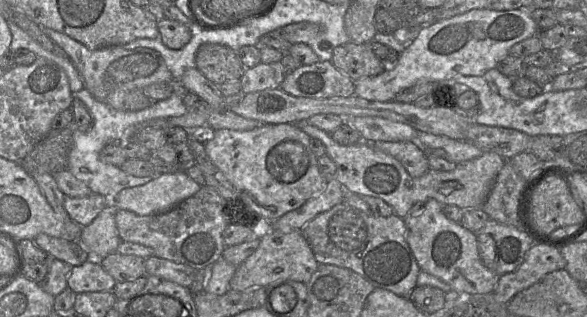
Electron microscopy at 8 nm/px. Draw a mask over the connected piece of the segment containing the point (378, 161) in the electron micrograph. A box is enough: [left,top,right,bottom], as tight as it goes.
[294,121,506,219]

